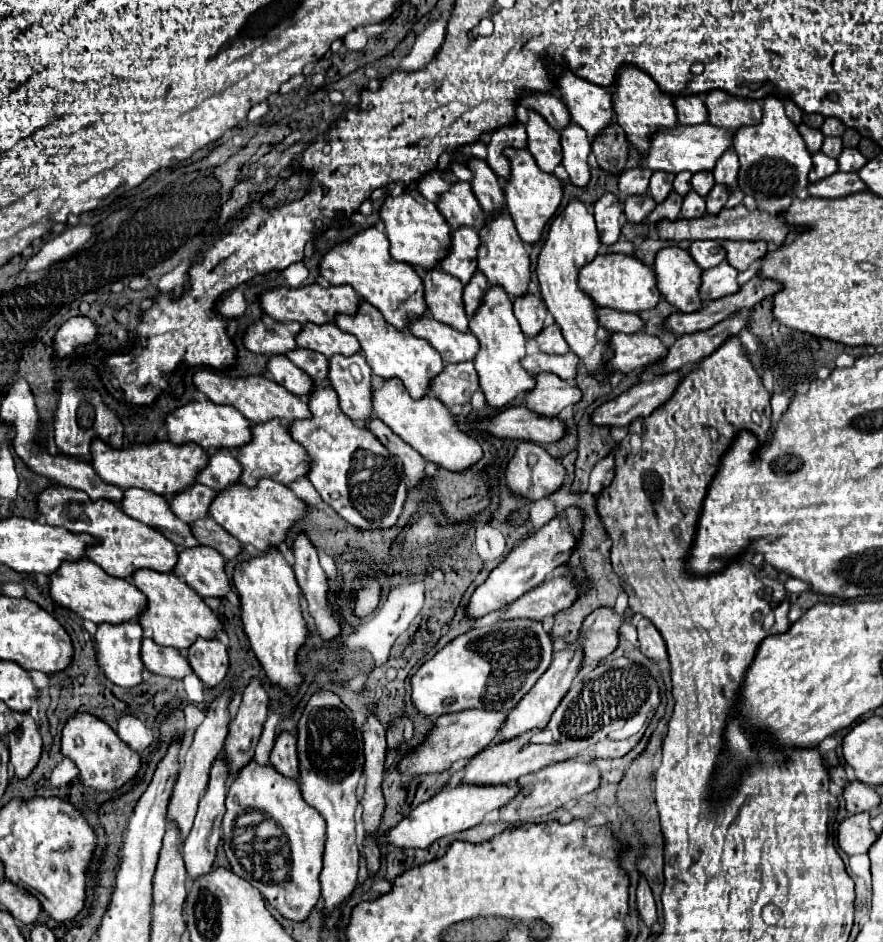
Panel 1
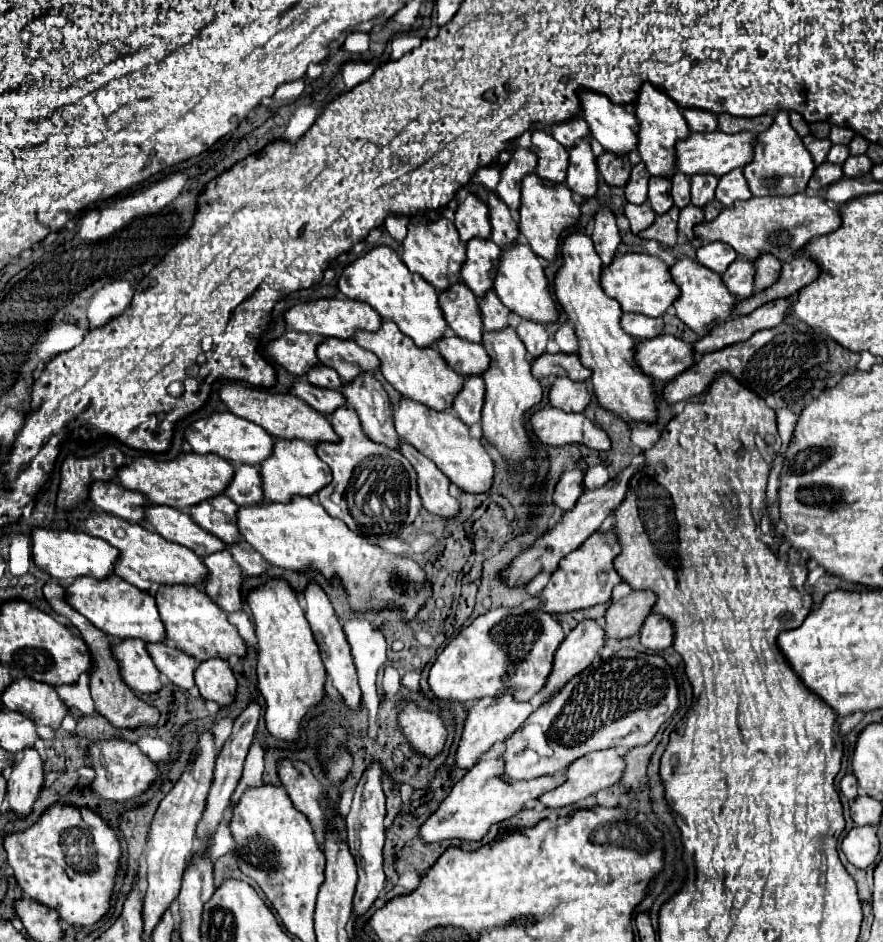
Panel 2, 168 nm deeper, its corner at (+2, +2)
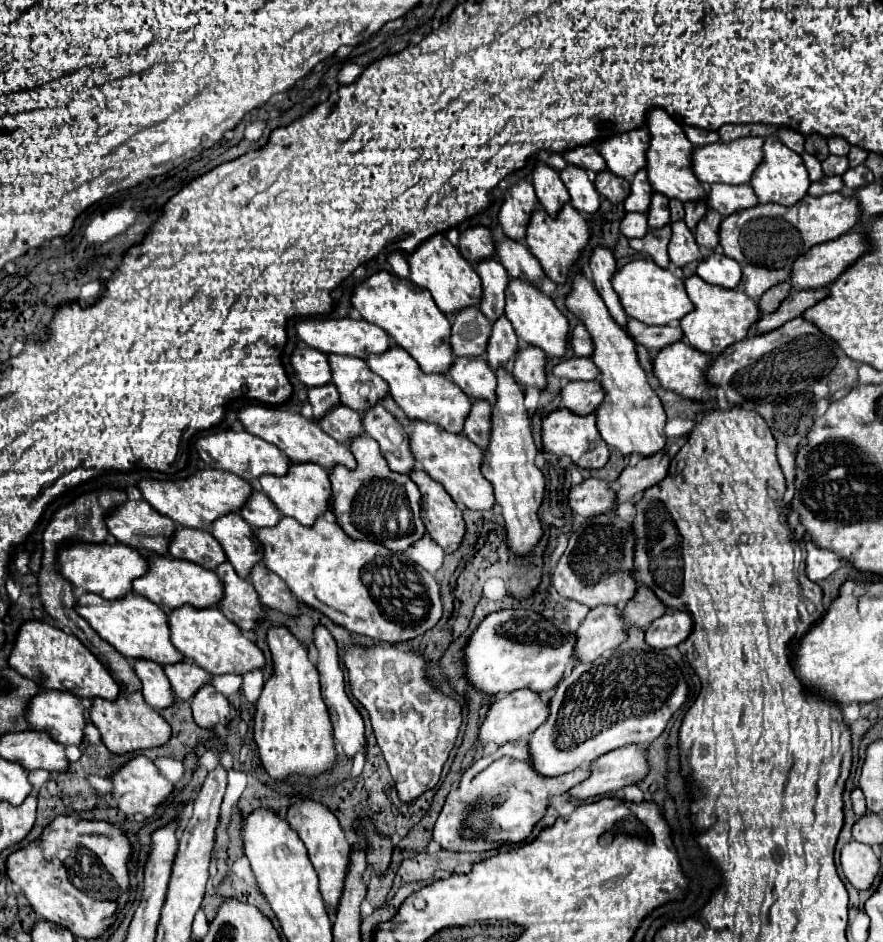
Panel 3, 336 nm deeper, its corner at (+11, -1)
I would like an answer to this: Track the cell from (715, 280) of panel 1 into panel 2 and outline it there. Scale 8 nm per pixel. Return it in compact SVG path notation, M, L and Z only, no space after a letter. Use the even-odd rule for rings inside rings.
M739 258L723 274L723 280L735 296L749 298L749 296L753 296L753 274L755 274L753 262Z

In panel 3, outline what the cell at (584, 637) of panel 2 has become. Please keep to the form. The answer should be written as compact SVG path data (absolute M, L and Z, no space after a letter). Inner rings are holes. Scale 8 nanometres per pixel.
M596 607L590 609L586 619L576 631L576 661L596 661L602 653L616 649L626 639L624 621L620 619L618 607Z

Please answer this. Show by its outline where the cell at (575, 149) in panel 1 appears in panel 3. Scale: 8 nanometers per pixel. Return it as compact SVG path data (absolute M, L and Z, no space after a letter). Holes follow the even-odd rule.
M568 165L566 169L560 171L560 179L564 181L568 193L570 193L570 203L584 213L596 213L600 207L600 195L594 187L594 183L588 179L586 171L576 167L576 165Z

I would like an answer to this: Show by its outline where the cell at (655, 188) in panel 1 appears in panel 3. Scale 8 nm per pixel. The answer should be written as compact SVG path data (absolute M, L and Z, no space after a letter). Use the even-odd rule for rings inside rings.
M652 193L652 201L650 201L650 209L646 217L648 217L650 227L664 227L666 223L670 223L668 197L664 197L662 193Z

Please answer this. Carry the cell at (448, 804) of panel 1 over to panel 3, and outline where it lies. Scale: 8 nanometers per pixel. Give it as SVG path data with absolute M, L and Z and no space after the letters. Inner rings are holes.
M526 741L520 743L506 743L502 745L496 753L482 757L480 761L476 761L460 779L460 785L456 791L450 791L446 797L446 803L438 815L438 821L434 825L432 831L432 839L436 843L442 845L442 849L448 851L488 851L488 849L498 849L500 845L506 843L520 843L524 841L534 823L538 819L542 819L546 805L548 805L548 797L550 795L560 795L566 793L572 785L578 785L580 781L584 781L584 777L588 777L588 769L574 769L570 773L564 773L560 777L540 777L536 771L532 771L532 767L528 765L528 757L526 755L514 755L508 757L508 753L528 753L528 745Z

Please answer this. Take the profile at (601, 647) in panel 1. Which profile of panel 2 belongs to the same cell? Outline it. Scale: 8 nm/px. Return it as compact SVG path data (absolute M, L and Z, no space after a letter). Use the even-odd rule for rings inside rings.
M631 590L629 596L611 604L605 616L605 632L609 638L623 640L641 630L645 618L651 614L657 596L651 590Z

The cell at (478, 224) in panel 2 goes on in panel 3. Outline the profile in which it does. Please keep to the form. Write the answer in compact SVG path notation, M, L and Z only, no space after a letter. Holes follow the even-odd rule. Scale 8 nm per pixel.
M472 225L460 233L458 251L470 263L476 263L480 257L492 257L492 233L482 225Z

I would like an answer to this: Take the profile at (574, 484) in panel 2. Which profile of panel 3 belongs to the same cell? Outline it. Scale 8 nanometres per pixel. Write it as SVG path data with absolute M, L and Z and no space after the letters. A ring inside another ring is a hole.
M584 479L580 485L572 485L568 491L568 507L574 515L600 515L612 511L614 493L612 487L600 479Z

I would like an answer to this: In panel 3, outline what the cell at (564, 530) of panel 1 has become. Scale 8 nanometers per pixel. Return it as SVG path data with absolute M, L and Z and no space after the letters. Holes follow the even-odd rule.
M660 451L656 455L642 457L636 465L624 467L624 471L616 479L620 485L620 489L616 489L616 505L640 495L644 489L662 481L668 473L668 461L670 455Z

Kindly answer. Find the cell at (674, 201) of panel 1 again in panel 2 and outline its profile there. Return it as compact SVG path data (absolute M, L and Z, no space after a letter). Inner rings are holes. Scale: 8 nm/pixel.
M673 206L663 216L657 216L653 226L643 230L639 236L645 240L657 240L659 244L673 248L677 242L677 218L679 218L679 208Z

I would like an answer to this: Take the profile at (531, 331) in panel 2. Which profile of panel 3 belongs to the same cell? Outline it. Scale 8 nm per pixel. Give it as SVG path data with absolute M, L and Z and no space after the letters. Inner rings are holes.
M522 343L520 349L516 351L516 357L514 357L512 375L516 377L516 381L518 381L524 389L526 389L526 387L544 389L544 387L546 387L544 365L546 365L546 355L544 355L544 351L538 349L538 347L534 347L534 345Z

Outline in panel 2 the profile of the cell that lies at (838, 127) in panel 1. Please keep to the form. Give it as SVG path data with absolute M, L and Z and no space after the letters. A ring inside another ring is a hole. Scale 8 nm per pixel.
M833 126L831 128L831 136L829 136L829 140L833 142L833 144L849 144L851 140L853 140L853 130L849 130L849 128L841 128L841 126Z

